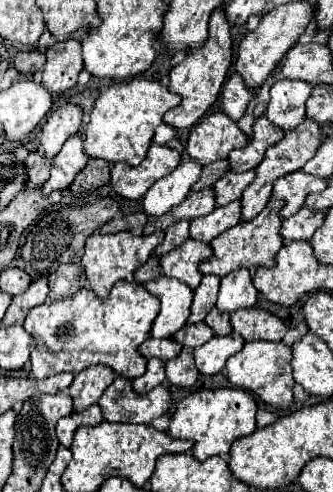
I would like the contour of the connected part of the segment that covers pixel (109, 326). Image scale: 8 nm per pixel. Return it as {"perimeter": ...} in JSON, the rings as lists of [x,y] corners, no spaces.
{"perimeter":[[[124,280],[112,288],[106,300],[100,300],[98,296],[94,296],[92,290],[78,290],[70,298],[34,306],[24,320],[24,328],[36,340],[36,348],[30,354],[32,376],[36,380],[42,380],[60,372],[78,374],[80,370],[86,370],[90,366],[104,364],[122,378],[128,378],[128,380],[138,378],[146,372],[146,358],[142,358],[142,354],[138,352],[138,346],[150,336],[150,328],[156,316],[158,316],[158,298],[150,296],[150,292],[142,284],[124,282]]]}

